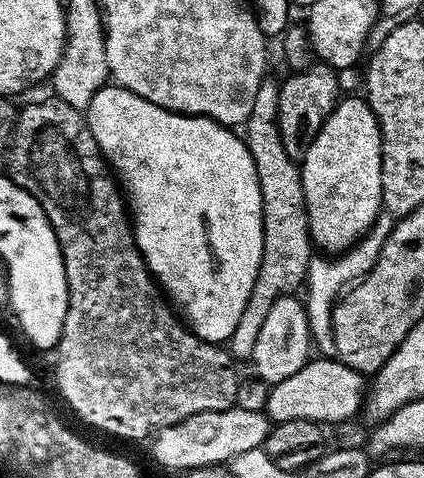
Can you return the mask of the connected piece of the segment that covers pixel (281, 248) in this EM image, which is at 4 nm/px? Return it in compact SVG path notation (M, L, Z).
M266 77L262 85L258 85L250 117L242 127L242 138L250 149L250 157L254 157L254 169L260 182L264 210L264 244L258 277L254 281L254 289L250 289L250 301L246 301L246 309L238 320L238 325L234 325L234 333L226 344L233 359L237 361L251 360L254 345L258 342L258 332L262 330L274 301L278 301L278 297L296 295L305 286L308 266L314 258L314 244L312 234L308 232L308 211L304 200L304 186L300 180L300 167L297 160L286 153L286 148L282 145L282 133L278 129L279 92L280 83L272 80L272 77Z

